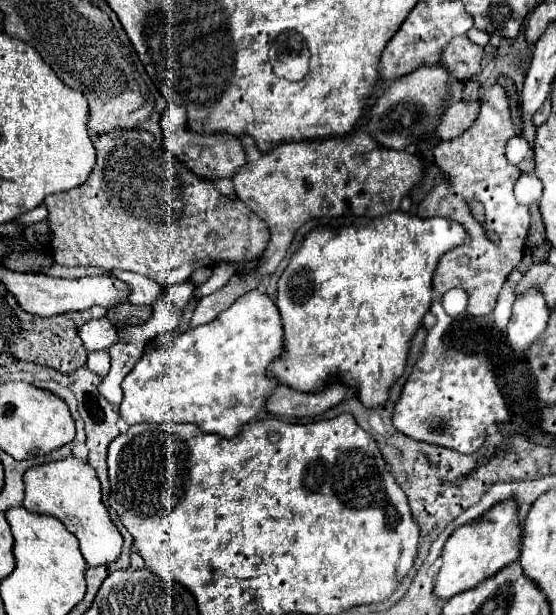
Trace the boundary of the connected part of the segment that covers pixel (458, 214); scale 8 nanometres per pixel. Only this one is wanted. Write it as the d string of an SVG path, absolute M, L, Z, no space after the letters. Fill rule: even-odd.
M495 84L483 96L479 120L463 136L439 142L435 146L435 164L441 168L441 172L447 172L451 184L439 184L433 192L429 192L419 204L417 212L419 218L451 218L469 232L461 246L441 256L433 274L433 290L437 296L443 296L447 290L461 286L469 296L467 312L473 316L485 316L493 312L503 282L523 258L525 238L529 232L529 208L519 206L513 194L513 186L521 172L505 158L507 140L513 136L515 128L507 94L499 84ZM473 200L479 200L485 206L483 222L477 222L469 212L469 204Z

